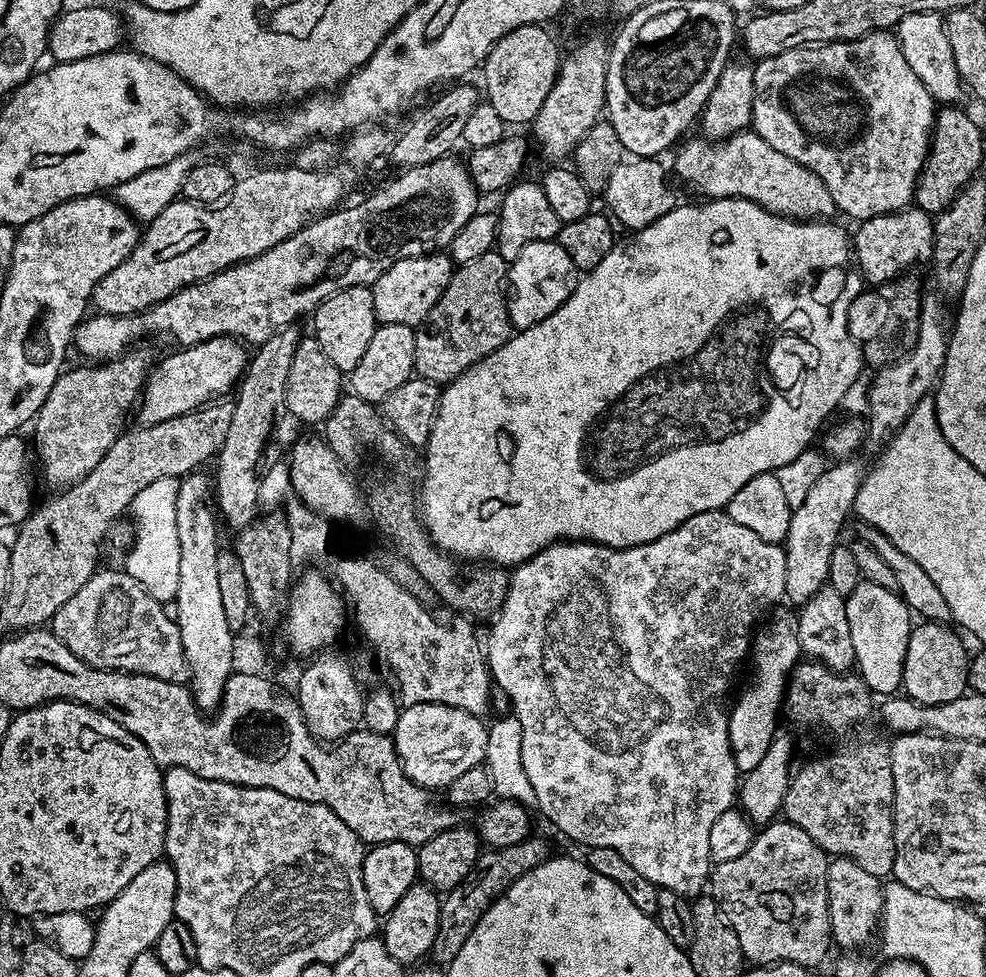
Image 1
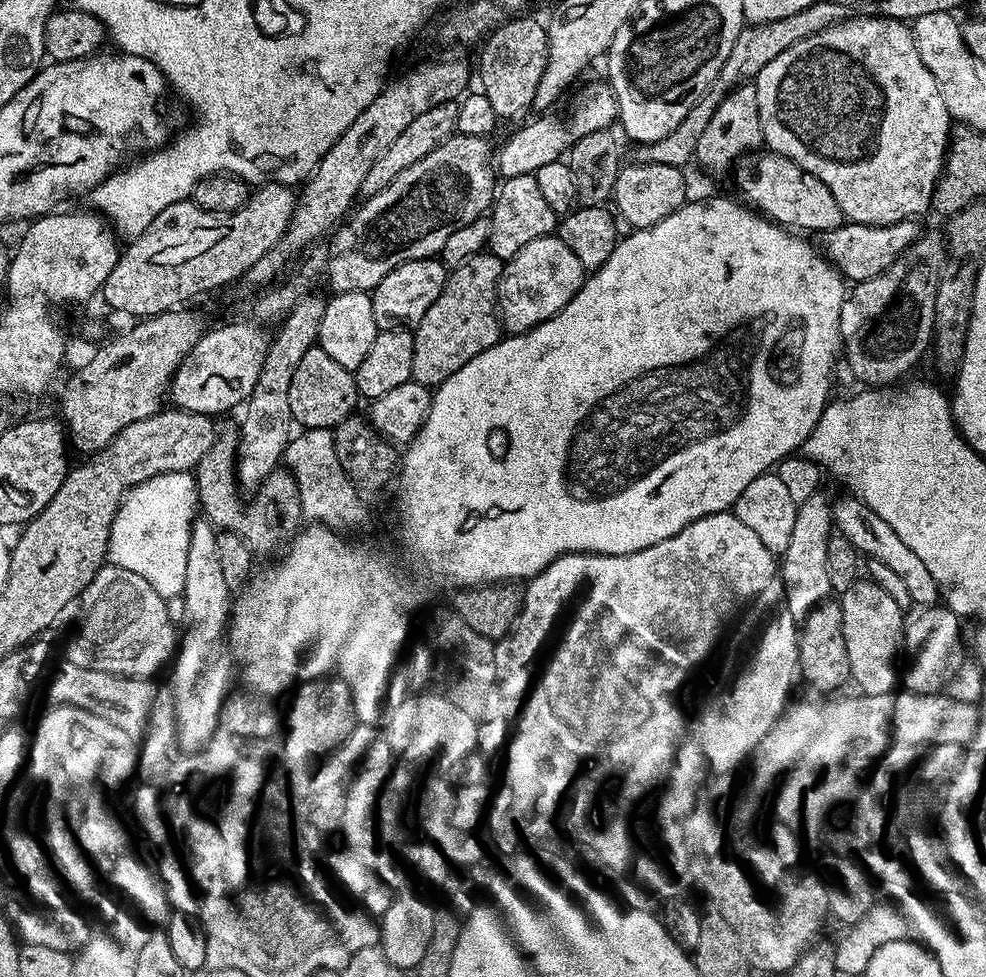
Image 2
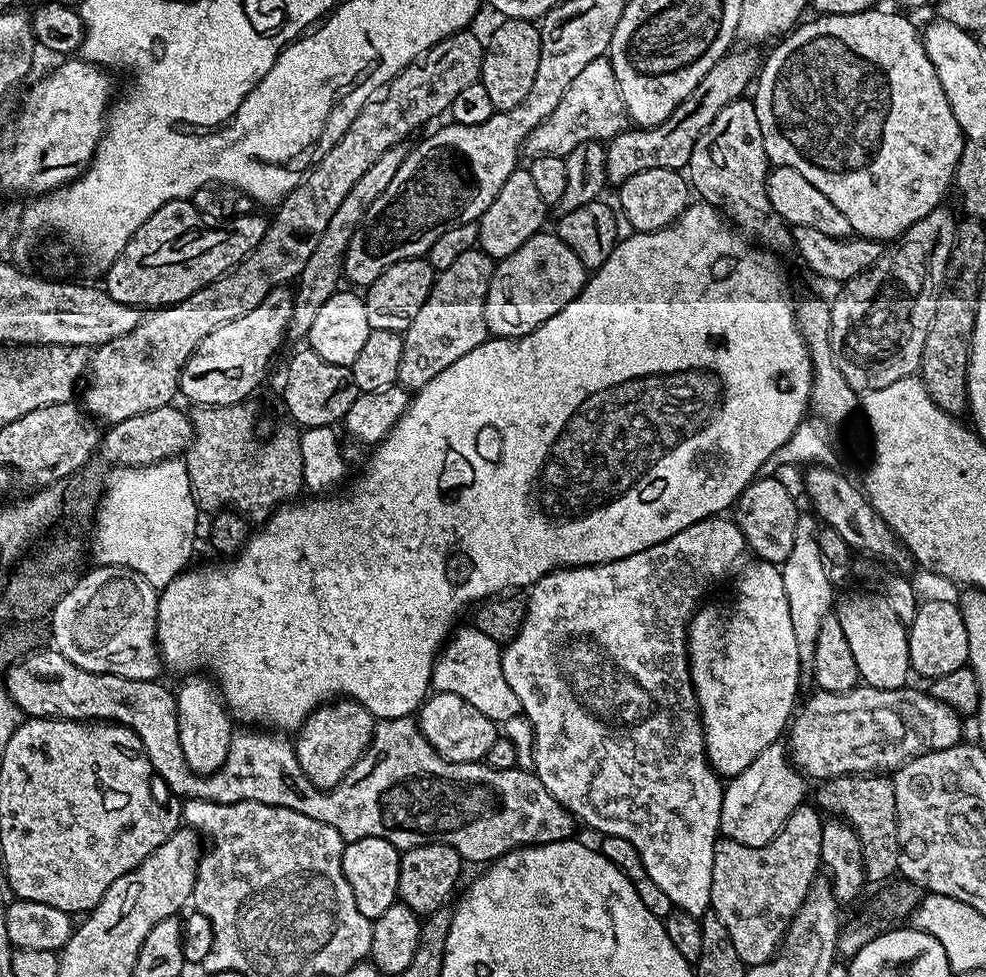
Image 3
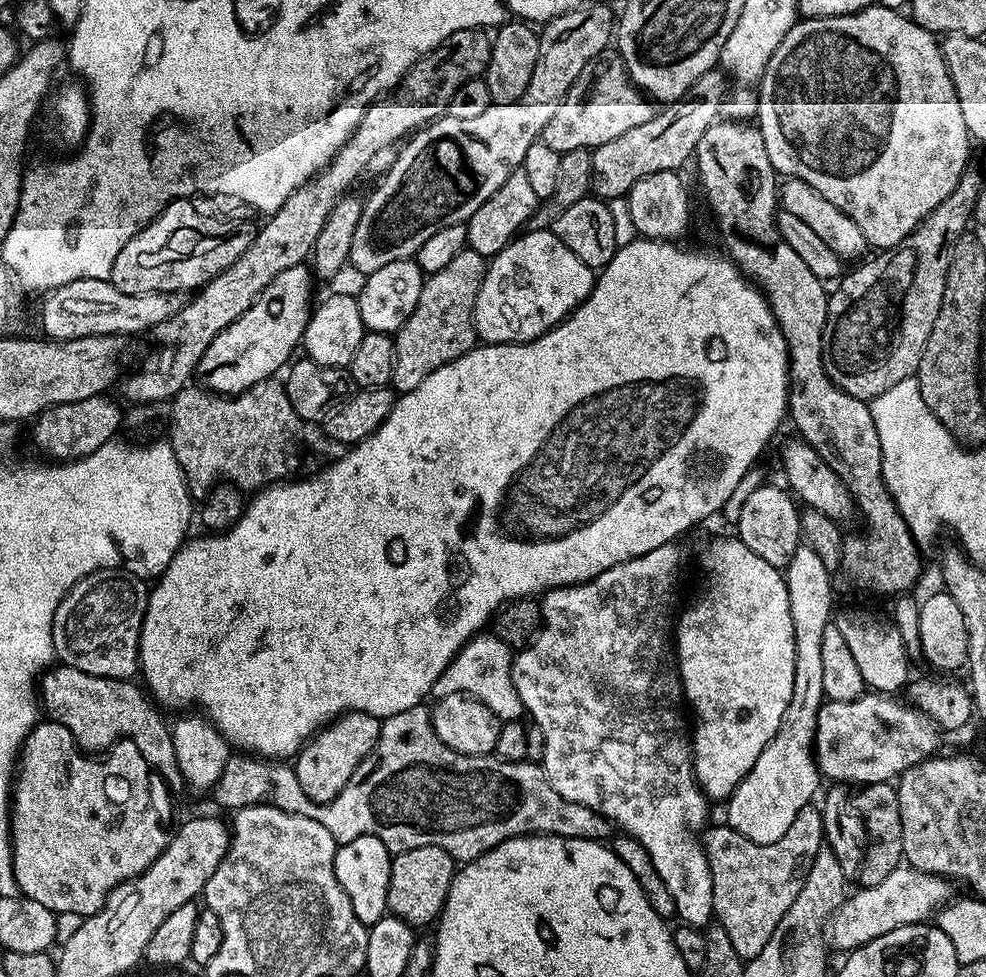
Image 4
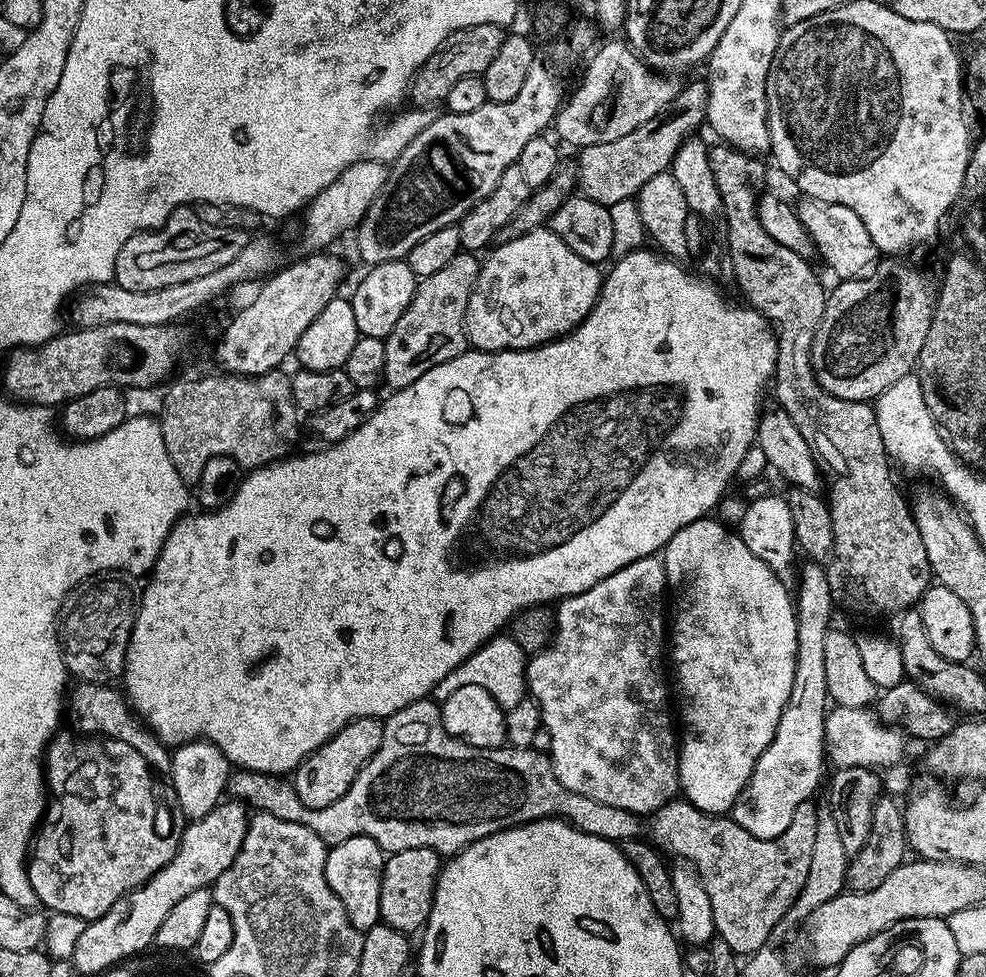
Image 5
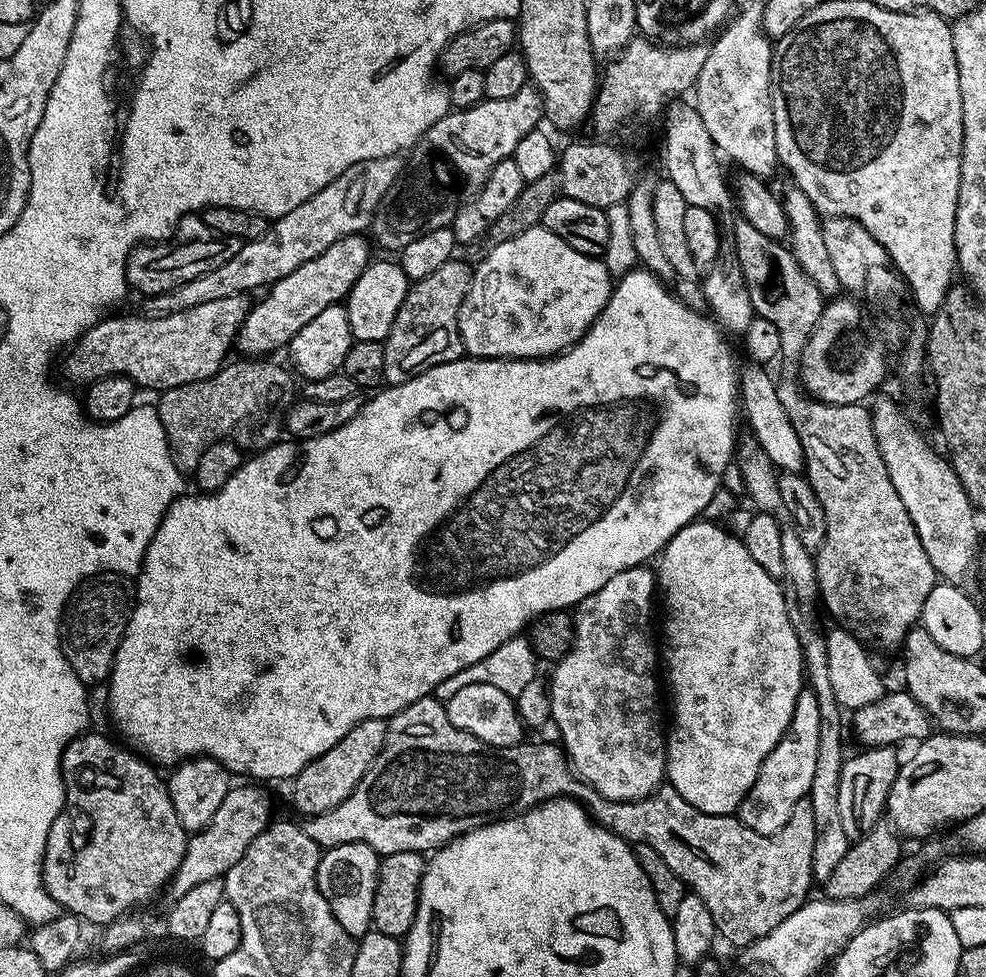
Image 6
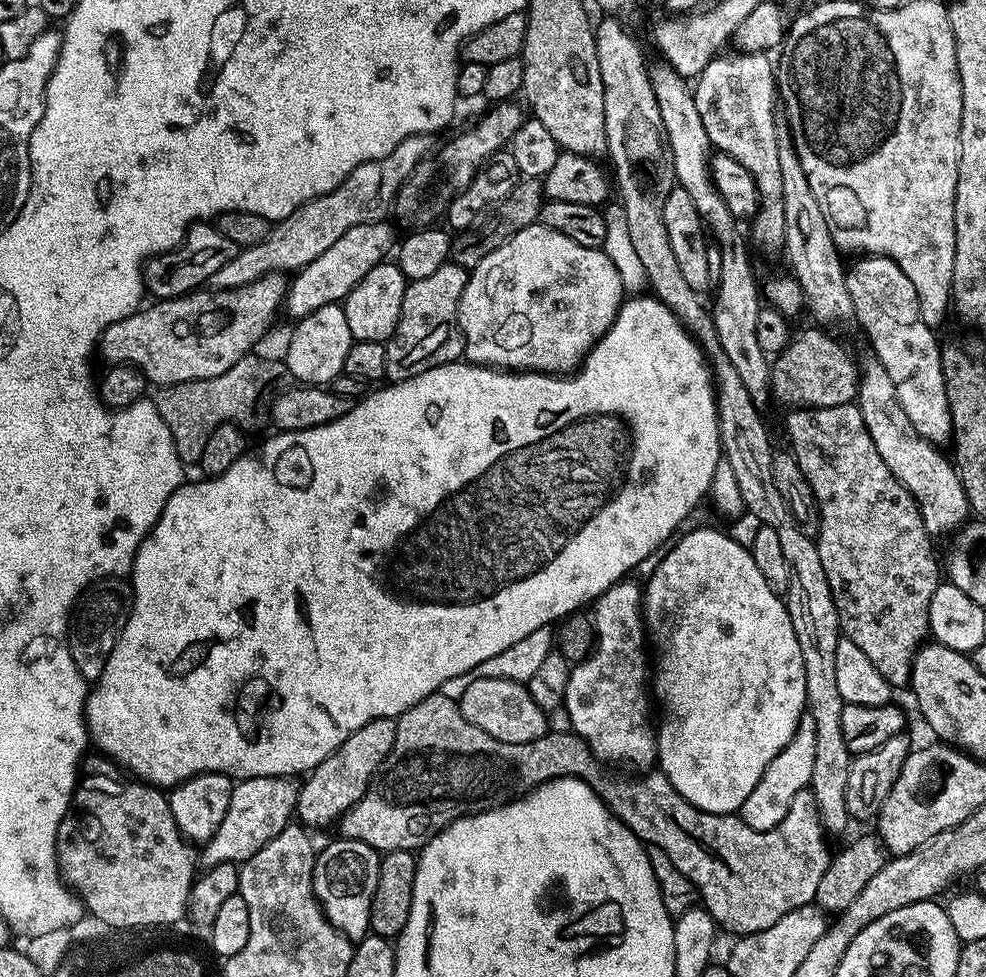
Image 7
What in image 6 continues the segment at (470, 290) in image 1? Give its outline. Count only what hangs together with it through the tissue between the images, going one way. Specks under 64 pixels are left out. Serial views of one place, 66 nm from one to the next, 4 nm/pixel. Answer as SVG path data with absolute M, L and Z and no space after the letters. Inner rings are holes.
M453 258L446 262L446 266L438 266L438 270L434 270L434 274L415 281L409 287L406 298L398 310L398 318L394 318L394 326L390 330L387 340L383 341L386 354L384 379L388 384L401 384L434 366L442 366L451 360L459 360L465 355L464 343L458 330L458 310L470 290L472 281L474 268L471 263L468 264L463 264L460 258Z

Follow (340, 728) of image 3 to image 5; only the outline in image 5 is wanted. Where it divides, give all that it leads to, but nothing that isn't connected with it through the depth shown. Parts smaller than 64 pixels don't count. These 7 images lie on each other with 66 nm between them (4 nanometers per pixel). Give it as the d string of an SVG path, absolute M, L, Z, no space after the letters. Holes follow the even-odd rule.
M374 716L352 720L345 728L338 730L334 738L314 750L291 773L290 782L298 798L302 798L302 802L311 808L325 808L330 806L330 802L338 802L338 798L350 790L354 778L358 778L362 766L366 766L368 759L378 750L383 733L384 720Z

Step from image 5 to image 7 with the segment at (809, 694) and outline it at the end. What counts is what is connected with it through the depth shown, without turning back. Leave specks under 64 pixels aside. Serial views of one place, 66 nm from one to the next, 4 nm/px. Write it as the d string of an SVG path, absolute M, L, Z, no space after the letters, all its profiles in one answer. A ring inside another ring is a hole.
M806 714L798 722L794 738L790 738L788 745L778 754L778 758L774 758L774 762L766 766L766 774L762 774L758 786L754 786L754 790L750 790L750 798L742 802L738 815L746 822L746 826L750 826L756 832L765 832L774 830L780 825L782 818L786 818L790 802L794 802L794 794L805 791L811 785L814 774L815 739L814 718Z

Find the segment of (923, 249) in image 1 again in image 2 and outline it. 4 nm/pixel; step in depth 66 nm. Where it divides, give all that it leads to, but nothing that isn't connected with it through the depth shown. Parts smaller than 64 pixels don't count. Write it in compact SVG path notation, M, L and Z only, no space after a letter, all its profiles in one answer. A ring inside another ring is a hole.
M915 219L903 220L897 224L854 224L845 223L839 228L823 233L822 252L833 268L848 282L869 280L882 274L899 256L903 256L921 235Z

